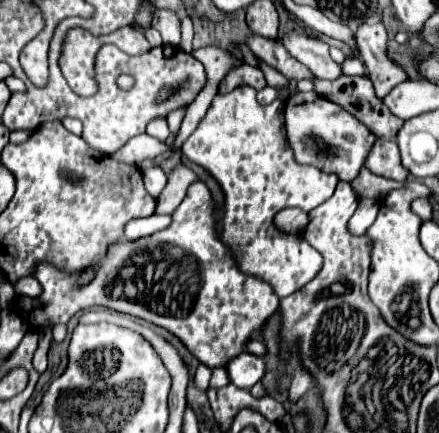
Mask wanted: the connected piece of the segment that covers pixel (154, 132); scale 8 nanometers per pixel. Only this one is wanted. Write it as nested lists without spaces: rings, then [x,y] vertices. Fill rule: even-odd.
[[[158,116],[158,118],[154,118],[148,126],[146,126],[146,132],[150,134],[150,136],[154,136],[154,138],[158,138],[158,140],[166,140],[168,138],[168,134],[170,134],[170,130],[168,130],[168,122],[166,122],[166,118],[164,116]]]

